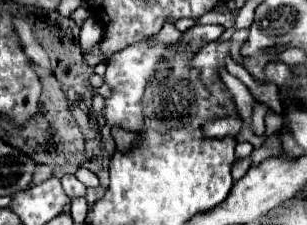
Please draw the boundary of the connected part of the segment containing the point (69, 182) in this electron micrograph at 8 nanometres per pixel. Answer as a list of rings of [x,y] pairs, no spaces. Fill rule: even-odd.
[[[66,174],[61,178],[63,189],[69,198],[79,198],[86,194],[86,187],[76,178],[75,174]]]

